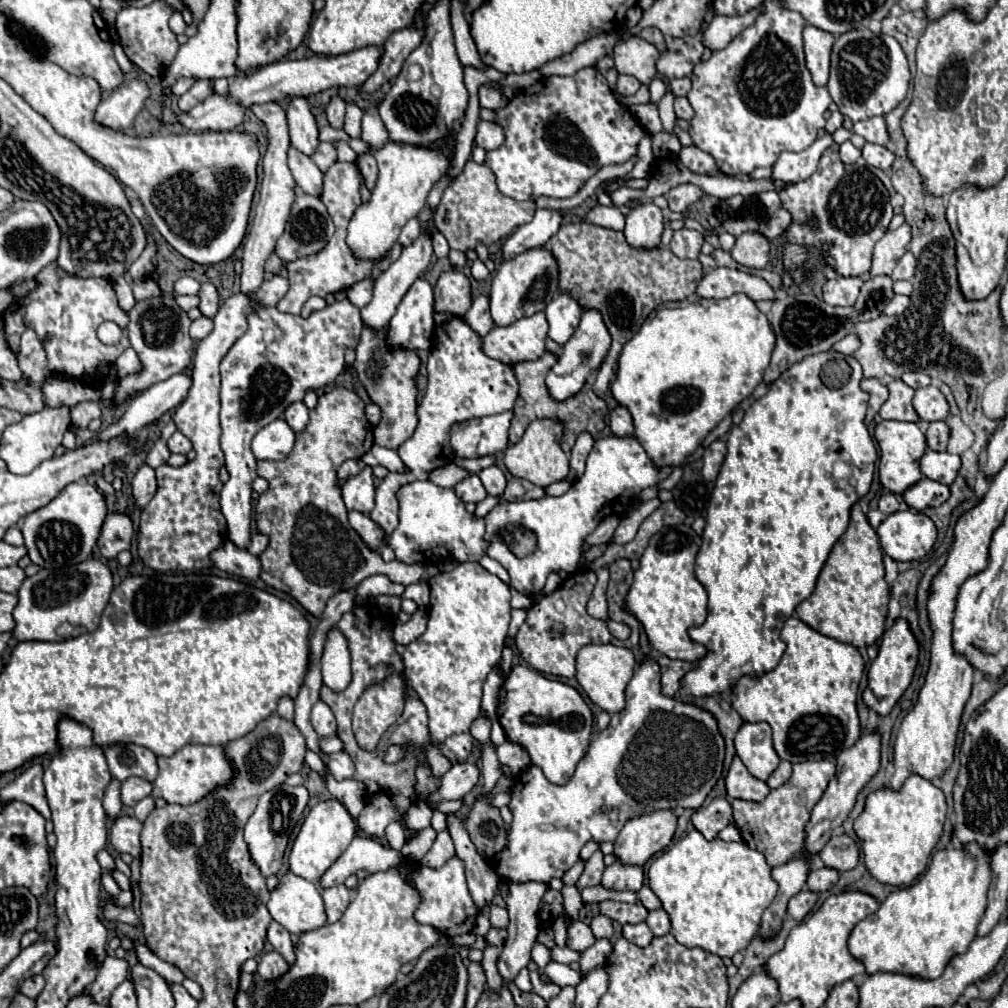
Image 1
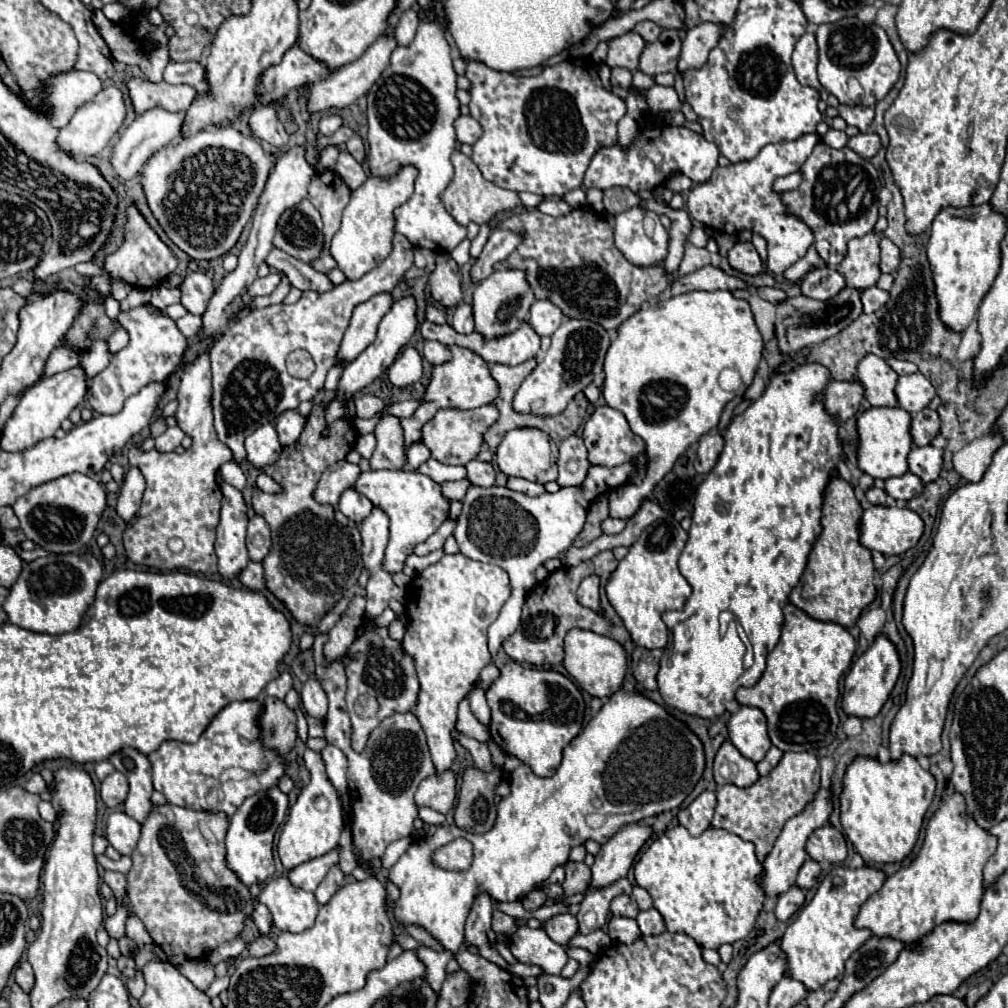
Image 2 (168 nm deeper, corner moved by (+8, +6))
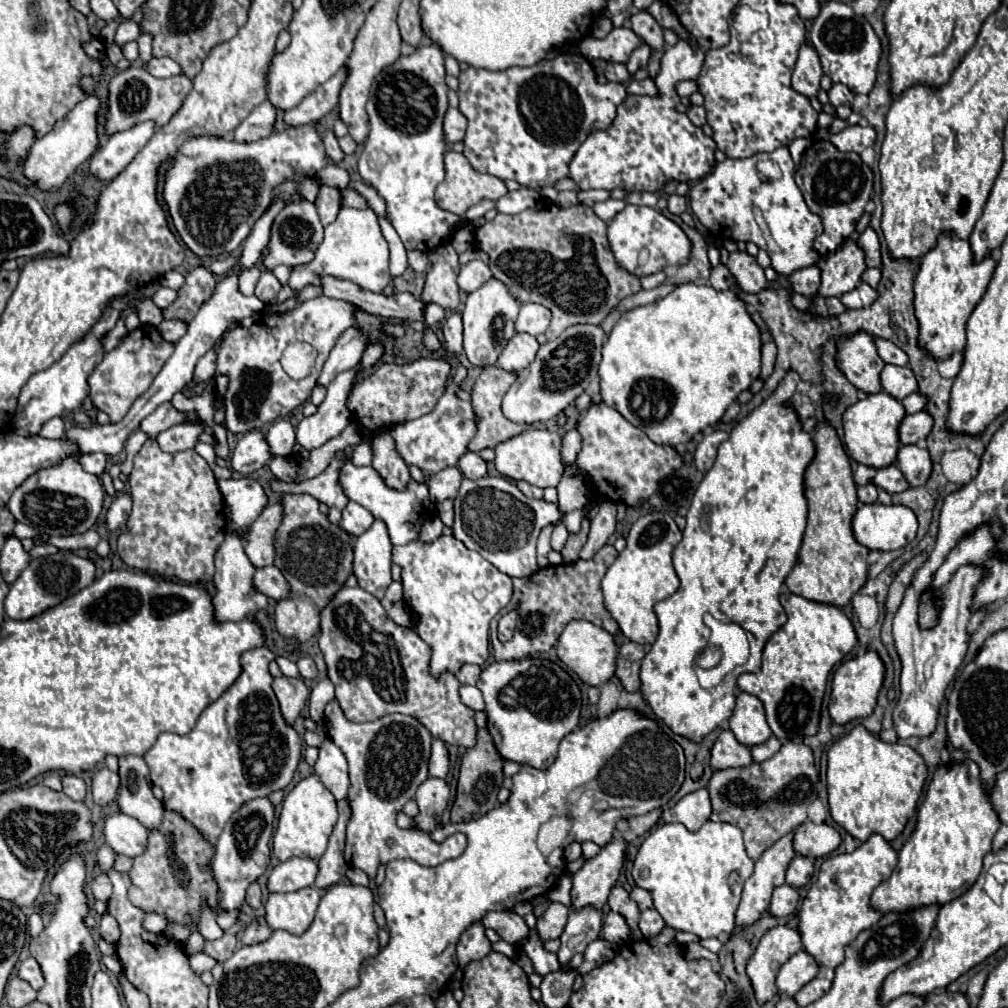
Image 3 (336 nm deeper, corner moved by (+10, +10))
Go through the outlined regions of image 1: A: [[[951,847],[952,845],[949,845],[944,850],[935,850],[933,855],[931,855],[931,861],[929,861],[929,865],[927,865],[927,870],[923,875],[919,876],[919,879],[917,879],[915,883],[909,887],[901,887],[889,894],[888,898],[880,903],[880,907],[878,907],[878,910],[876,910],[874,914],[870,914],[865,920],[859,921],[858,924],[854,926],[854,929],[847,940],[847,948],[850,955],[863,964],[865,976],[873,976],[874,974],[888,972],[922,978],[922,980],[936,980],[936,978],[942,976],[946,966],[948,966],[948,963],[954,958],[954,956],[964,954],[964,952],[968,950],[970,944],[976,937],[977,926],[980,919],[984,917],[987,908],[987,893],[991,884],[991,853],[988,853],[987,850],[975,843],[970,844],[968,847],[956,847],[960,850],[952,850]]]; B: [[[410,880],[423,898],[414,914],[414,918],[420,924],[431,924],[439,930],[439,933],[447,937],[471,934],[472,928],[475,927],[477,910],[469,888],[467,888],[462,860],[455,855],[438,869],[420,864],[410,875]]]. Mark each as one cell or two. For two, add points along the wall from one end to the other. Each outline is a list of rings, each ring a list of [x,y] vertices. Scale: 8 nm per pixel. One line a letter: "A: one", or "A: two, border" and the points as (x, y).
A: one
B: one

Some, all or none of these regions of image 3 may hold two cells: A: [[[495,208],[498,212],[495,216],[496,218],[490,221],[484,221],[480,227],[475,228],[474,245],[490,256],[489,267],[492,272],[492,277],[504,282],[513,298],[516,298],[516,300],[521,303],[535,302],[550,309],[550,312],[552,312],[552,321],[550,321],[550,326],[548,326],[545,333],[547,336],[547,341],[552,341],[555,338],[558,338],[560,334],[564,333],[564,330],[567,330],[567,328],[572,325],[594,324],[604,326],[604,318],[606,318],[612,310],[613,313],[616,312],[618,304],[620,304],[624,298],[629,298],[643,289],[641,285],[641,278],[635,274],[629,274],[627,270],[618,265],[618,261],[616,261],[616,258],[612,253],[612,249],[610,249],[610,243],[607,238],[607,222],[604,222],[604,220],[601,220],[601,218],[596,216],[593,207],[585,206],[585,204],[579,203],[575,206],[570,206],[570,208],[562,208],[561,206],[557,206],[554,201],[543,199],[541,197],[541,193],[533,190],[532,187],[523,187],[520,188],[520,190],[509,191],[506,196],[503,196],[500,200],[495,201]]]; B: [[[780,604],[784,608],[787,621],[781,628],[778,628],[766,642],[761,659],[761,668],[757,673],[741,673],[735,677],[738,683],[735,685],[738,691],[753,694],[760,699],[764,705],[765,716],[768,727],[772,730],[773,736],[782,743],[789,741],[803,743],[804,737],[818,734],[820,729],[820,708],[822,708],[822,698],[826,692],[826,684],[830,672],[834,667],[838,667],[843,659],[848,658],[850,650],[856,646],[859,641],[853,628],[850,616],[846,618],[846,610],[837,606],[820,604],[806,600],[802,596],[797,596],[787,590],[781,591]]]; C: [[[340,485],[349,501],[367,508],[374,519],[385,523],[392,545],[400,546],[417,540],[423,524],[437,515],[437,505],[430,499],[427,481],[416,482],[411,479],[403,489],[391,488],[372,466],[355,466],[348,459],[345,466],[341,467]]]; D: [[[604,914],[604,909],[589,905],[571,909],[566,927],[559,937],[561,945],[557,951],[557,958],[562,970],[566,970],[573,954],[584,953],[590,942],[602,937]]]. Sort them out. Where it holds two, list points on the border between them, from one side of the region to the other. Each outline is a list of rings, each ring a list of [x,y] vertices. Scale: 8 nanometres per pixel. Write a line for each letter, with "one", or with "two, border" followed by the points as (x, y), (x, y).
A: two, border (542, 198), (531, 207), (517, 213), (498, 213)
B: one
C: one
D: one

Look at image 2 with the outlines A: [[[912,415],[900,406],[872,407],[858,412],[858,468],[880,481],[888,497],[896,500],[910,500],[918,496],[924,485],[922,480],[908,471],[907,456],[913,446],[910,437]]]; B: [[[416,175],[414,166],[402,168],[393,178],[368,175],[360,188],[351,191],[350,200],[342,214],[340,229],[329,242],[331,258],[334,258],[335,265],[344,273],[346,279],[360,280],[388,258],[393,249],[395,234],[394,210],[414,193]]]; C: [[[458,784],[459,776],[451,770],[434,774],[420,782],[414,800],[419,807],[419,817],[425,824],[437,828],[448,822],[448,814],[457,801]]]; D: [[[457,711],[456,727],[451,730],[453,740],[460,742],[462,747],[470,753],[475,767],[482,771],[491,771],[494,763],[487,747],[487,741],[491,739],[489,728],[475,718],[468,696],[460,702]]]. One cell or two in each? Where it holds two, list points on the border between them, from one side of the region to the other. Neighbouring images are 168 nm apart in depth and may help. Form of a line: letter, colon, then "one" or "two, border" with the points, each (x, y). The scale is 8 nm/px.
A: two, border (908, 472), (888, 477), (881, 482)
B: one
C: two, border (419, 808), (423, 806), (429, 807), (447, 816)
D: two, border (455, 728), (471, 737), (486, 743)

